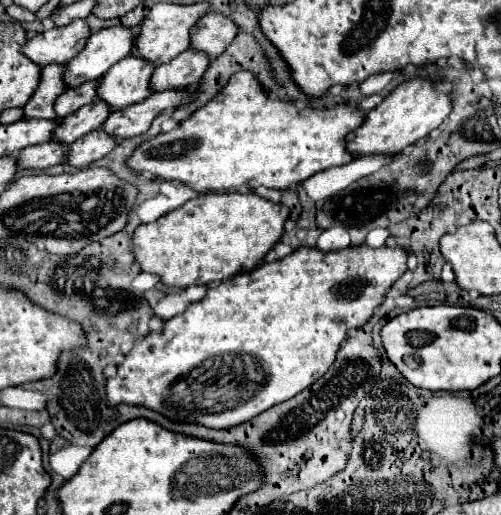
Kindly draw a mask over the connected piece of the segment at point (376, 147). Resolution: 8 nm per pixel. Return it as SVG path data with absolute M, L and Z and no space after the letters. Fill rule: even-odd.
M411 80L399 84L391 94L383 98L379 106L365 114L363 124L353 130L347 138L349 154L369 156L369 154L401 154L409 144L415 144L419 138L429 136L431 130L439 128L439 124L449 116L451 102L449 94L435 92L431 80Z

